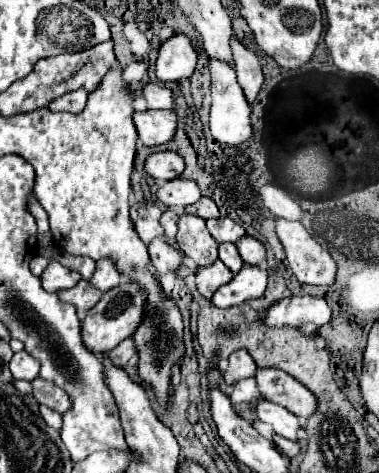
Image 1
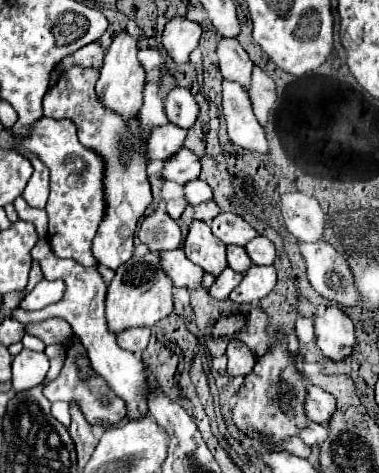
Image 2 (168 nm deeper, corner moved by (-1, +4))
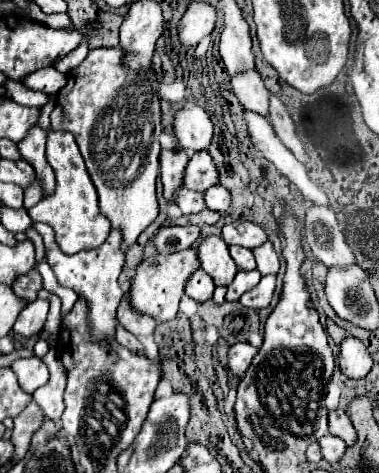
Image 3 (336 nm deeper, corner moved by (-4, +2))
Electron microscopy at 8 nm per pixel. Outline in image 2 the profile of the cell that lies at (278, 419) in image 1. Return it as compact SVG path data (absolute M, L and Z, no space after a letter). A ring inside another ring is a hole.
M309 421L309 427L301 429L299 433L299 439L303 439L307 445L319 445L325 441L325 437L327 437L327 429L313 421Z

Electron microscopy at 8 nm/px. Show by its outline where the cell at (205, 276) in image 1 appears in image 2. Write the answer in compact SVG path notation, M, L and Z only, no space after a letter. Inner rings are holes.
M225 269L225 271L221 271L221 275L217 275L215 277L215 283L209 287L209 295L213 297L213 299L227 299L229 297L229 293L241 283L241 273L235 273L233 269Z

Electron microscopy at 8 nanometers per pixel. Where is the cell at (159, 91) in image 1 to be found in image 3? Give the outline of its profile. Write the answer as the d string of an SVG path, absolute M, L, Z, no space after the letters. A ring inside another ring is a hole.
M186 103L174 115L174 133L180 147L188 151L204 151L212 143L214 127L202 107L198 107L196 103Z

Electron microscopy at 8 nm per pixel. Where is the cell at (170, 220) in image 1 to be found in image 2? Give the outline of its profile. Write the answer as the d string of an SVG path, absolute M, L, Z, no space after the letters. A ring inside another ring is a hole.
M179 197L179 199L175 199L175 201L167 201L167 215L177 221L177 219L181 217L181 213L185 211L185 207L187 207L185 197Z

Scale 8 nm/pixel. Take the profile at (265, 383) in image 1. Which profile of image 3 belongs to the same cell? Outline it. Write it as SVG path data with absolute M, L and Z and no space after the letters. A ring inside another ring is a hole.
M342 409L330 413L328 423L330 423L330 433L336 435L336 437L340 437L340 439L344 439L348 447L352 447L358 441L356 431L352 427L352 421L350 421L350 417Z

